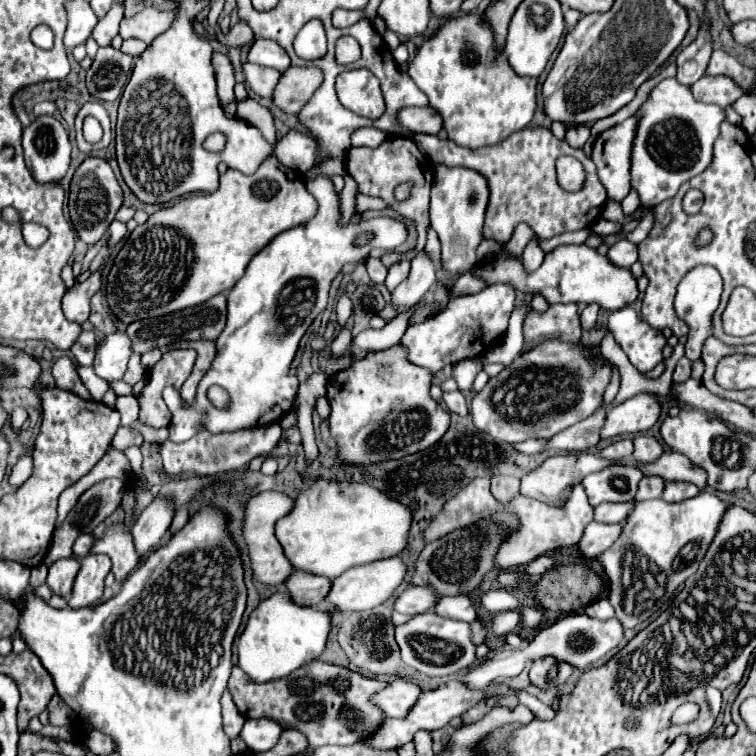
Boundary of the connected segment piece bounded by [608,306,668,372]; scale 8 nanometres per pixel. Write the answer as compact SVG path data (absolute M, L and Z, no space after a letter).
M626 306L612 312L608 318L608 328L638 372L650 372L664 360L662 348L668 344L666 336L650 324L644 324L634 308Z

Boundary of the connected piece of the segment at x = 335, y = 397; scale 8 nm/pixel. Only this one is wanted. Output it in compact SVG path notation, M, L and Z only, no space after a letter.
M400 344L386 348L384 352L372 352L372 356L366 356L360 364L352 364L352 368L330 376L326 384L326 398L332 406L332 414L328 422L330 434L338 446L338 460L342 464L378 464L384 460L410 456L440 440L450 426L450 414L436 400L432 400L430 382L432 372L416 364L408 364Z

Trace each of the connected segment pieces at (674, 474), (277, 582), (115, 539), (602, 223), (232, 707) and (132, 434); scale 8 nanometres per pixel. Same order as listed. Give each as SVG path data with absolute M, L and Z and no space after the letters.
M664 452L660 456L660 460L656 460L654 464L636 464L640 466L640 470L644 474L654 474L664 478L666 482L690 482L694 486L698 486L700 490L704 490L706 484L706 472L702 468L696 468L696 464L692 464L692 460L688 460L684 454L678 452Z
M260 492L250 498L248 508L246 508L244 534L246 534L246 542L248 542L248 550L250 550L250 558L252 558L254 576L256 576L256 580L270 584L270 586L282 586L284 580L288 580L288 576L292 576L292 572L296 572L296 570L292 570L290 560L284 558L280 542L276 540L276 534L274 534L276 520L288 516L288 512L292 508L294 508L294 500L284 492Z
M126 524L110 526L108 532L96 542L92 554L104 552L112 560L112 572L116 576L116 586L122 586L128 574L138 566L138 556L134 552L132 534Z
M600 218L600 220L592 226L592 230L594 230L596 234L614 234L614 232L620 230L620 224L618 224L618 222L610 222L610 220Z
M224 690L222 694L222 718L224 718L224 732L228 738L236 738L240 728L244 726L244 718L236 712L236 704L232 704L232 696Z
M118 428L114 440L112 440L112 446L116 450L124 450L126 446L140 446L142 444L142 436L136 432L136 430L130 430L130 428Z

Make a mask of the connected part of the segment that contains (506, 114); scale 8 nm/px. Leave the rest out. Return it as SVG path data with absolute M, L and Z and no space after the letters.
M482 16L450 18L416 52L408 74L428 96L430 106L442 114L448 138L464 148L476 150L502 142L512 132L526 128L536 110L538 80L518 76L504 54L496 54L492 30Z

